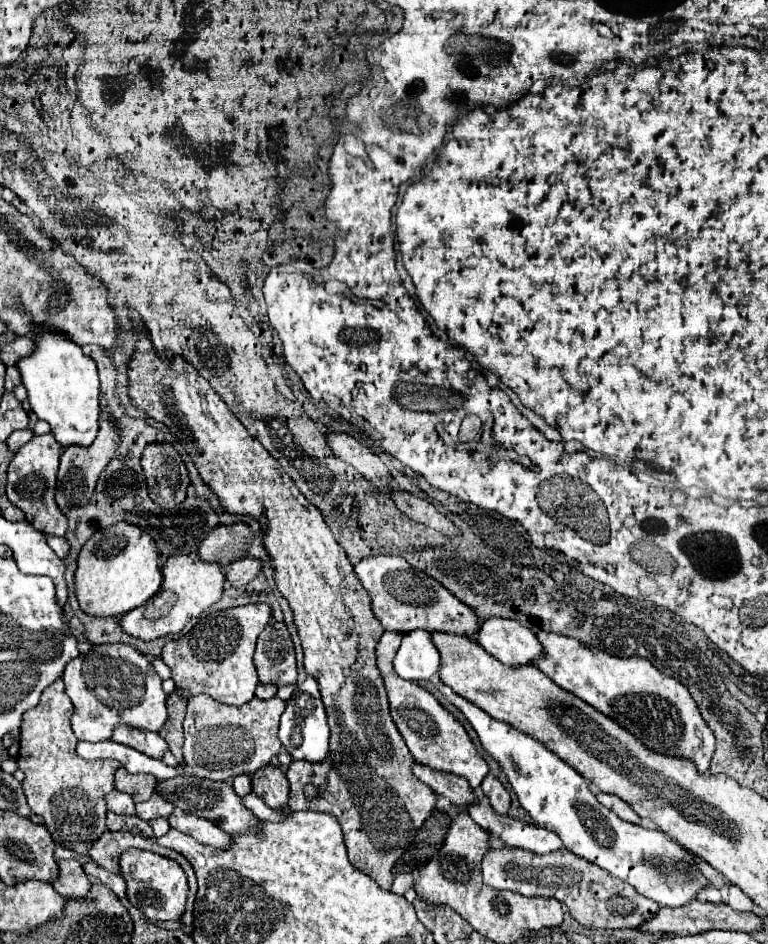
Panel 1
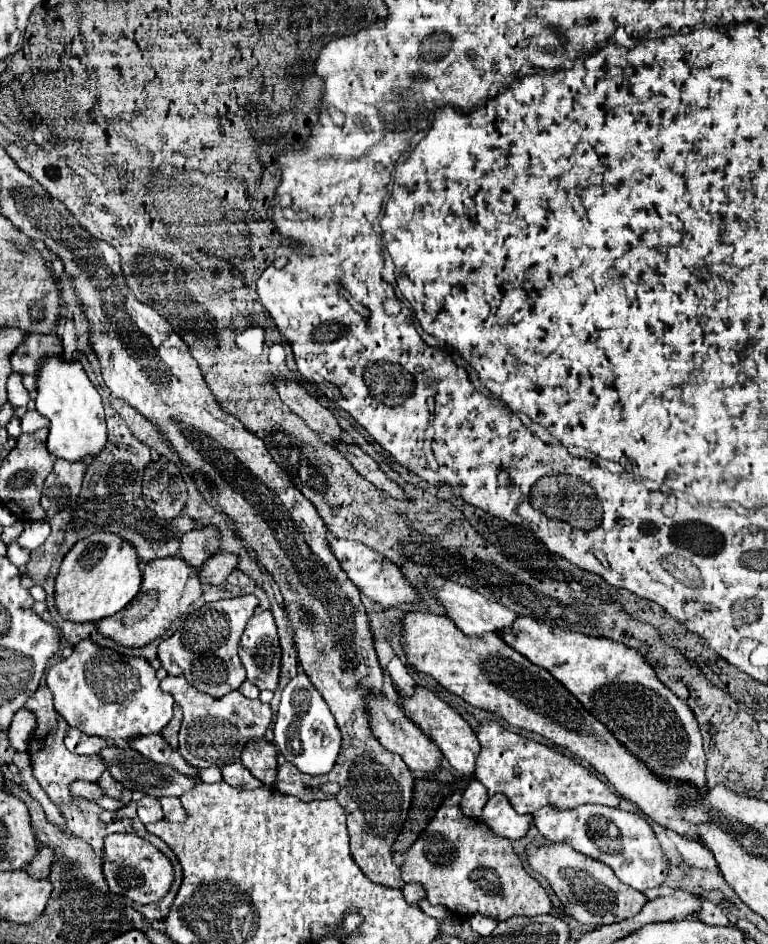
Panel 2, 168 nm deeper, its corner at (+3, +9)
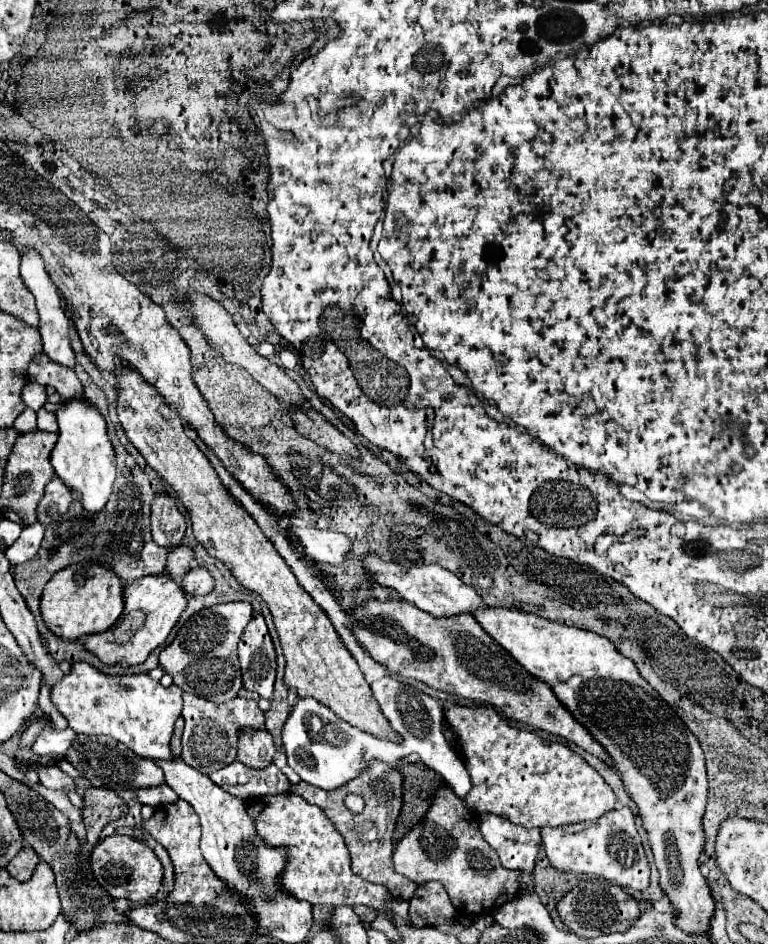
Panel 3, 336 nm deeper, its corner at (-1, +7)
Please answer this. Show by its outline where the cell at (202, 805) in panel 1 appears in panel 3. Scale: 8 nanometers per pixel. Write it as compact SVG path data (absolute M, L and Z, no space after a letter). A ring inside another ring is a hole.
M83 733L77 735L75 743L67 749L65 759L75 765L75 769L91 781L93 787L103 787L111 791L123 789L139 789L139 787L155 787L163 783L163 771L155 765L155 761L147 761L143 757L135 757L123 743L111 737L87 737Z

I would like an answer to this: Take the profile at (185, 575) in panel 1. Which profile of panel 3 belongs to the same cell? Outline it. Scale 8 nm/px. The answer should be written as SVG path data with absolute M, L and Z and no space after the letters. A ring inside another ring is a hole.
M167 575L143 577L139 581L125 585L123 603L125 603L125 609L123 609L119 621L111 629L107 629L99 635L87 637L83 643L85 649L91 651L105 665L131 667L131 665L143 663L153 649L161 647L167 641L181 611L187 607L183 589L179 589L179 583L175 583Z

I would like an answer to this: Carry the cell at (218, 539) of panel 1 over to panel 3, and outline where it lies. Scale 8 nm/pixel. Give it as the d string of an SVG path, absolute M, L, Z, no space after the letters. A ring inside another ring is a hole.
M181 545L181 547L171 549L169 555L167 555L165 573L167 573L171 579L179 581L179 579L189 571L191 559L193 559L193 551L191 551L189 547L183 547L183 545Z

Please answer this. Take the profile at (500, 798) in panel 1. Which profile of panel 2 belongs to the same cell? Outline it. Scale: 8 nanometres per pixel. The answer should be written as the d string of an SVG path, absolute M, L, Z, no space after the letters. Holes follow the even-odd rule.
M495 793L493 797L489 797L481 821L485 821L497 835L503 835L507 839L523 837L531 825L531 817L519 815L503 793Z

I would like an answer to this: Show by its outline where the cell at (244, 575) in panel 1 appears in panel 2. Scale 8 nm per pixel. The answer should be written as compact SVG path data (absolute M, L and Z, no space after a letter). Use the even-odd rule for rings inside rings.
M215 553L203 567L201 567L201 583L203 585L219 585L223 583L235 569L239 557L235 553Z

